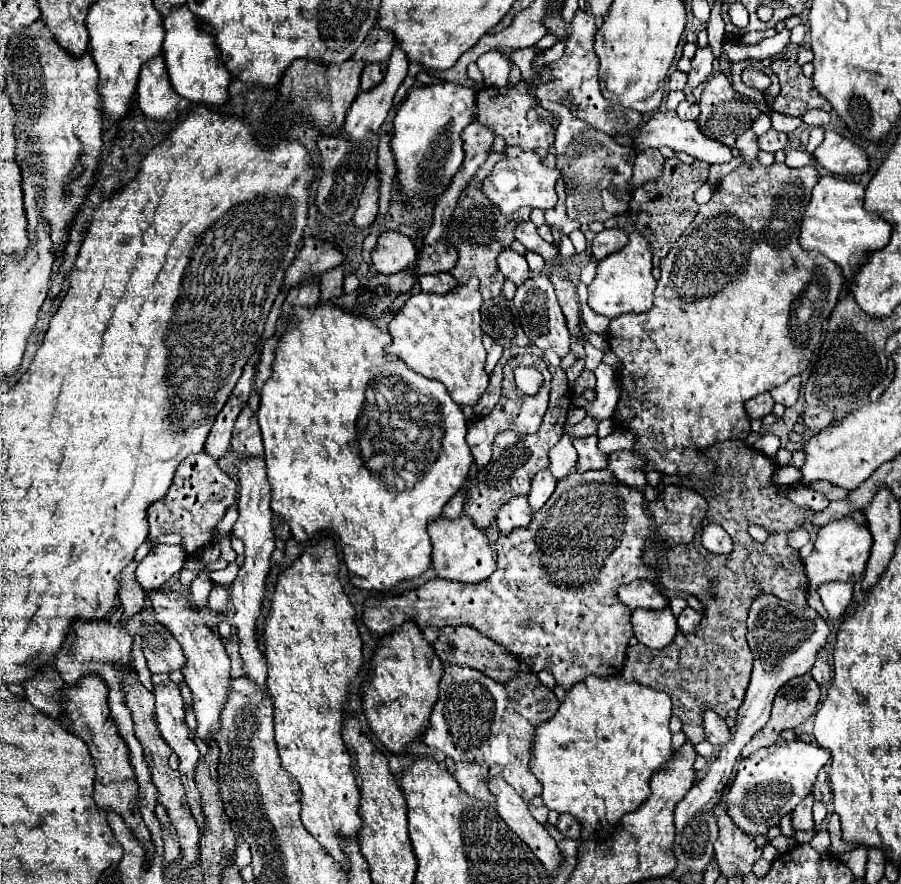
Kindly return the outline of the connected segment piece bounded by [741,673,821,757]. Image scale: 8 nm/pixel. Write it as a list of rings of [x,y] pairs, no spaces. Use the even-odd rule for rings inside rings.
[[[809,673],[787,681],[787,685],[783,685],[783,689],[779,689],[779,693],[773,701],[771,719],[751,739],[751,743],[743,749],[741,755],[747,757],[755,749],[761,749],[761,747],[775,743],[779,739],[781,731],[795,729],[801,723],[805,723],[817,711],[819,697],[821,697],[819,685]]]

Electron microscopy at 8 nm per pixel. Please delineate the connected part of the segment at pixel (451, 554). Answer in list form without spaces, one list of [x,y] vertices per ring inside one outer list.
[[[463,513],[463,517],[459,517],[459,521],[447,521],[445,517],[441,517],[441,519],[437,519],[431,527],[429,527],[429,537],[431,537],[431,543],[433,543],[433,569],[437,571],[437,577],[439,579],[449,579],[449,581],[457,581],[457,583],[465,583],[465,585],[477,585],[477,583],[481,583],[481,581],[485,581],[487,577],[491,577],[491,573],[495,571],[495,559],[493,559],[493,549],[491,549],[491,545],[489,545],[489,539],[487,539],[487,535],[483,533],[483,531],[479,531],[477,527],[473,527],[471,525],[471,519],[467,519],[465,517],[465,513]]]

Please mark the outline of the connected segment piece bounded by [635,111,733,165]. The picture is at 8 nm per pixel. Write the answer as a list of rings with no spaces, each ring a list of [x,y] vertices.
[[[661,111],[657,113],[653,119],[649,119],[647,123],[643,123],[637,131],[637,137],[635,137],[635,147],[637,149],[647,149],[647,147],[671,147],[673,151],[685,151],[689,153],[691,157],[699,159],[699,161],[705,161],[709,165],[713,163],[729,163],[733,159],[733,151],[731,147],[707,137],[699,125],[695,125],[695,121],[683,121],[679,119],[679,115],[675,111]]]

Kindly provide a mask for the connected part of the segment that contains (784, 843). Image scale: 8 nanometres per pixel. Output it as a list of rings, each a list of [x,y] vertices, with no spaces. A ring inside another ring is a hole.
[[[779,835],[777,839],[773,839],[773,845],[777,847],[777,851],[779,851],[779,853],[783,853],[783,851],[787,851],[787,849],[797,847],[799,843],[797,843],[797,839],[795,839],[795,837],[785,837],[785,835]]]

